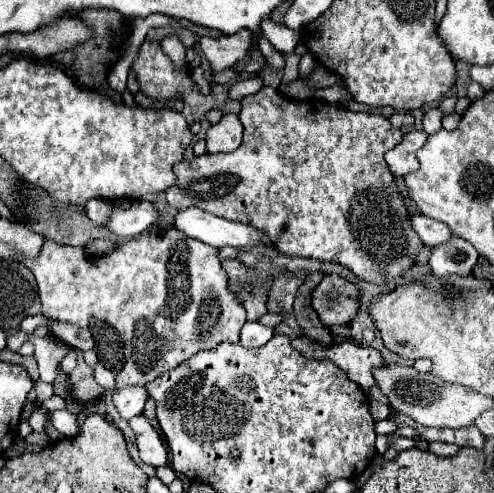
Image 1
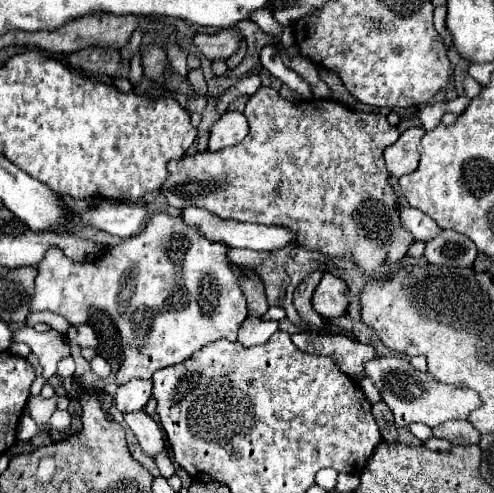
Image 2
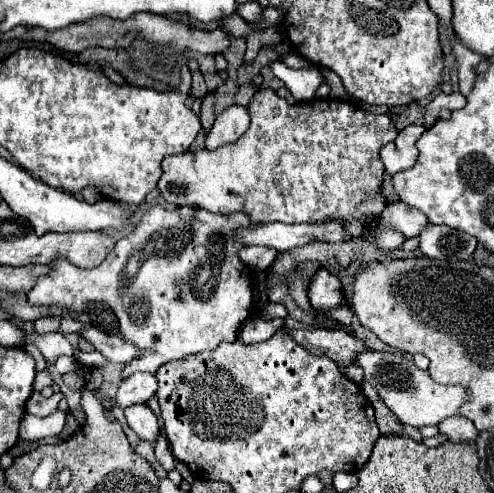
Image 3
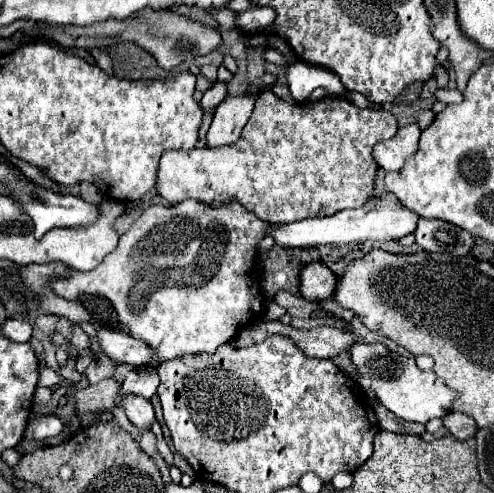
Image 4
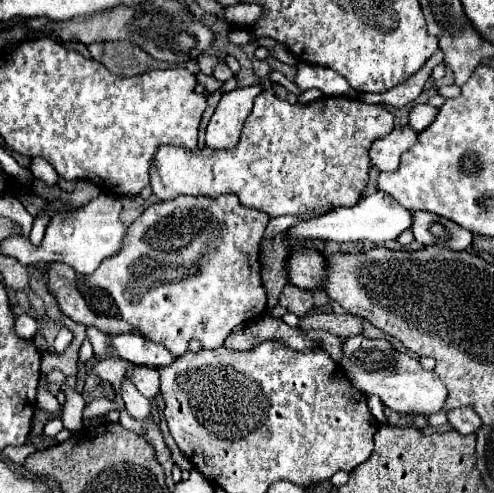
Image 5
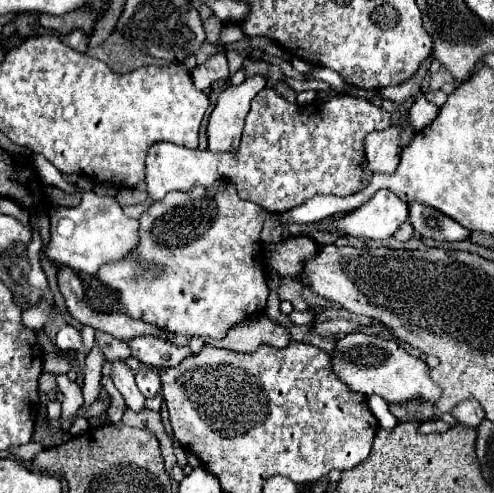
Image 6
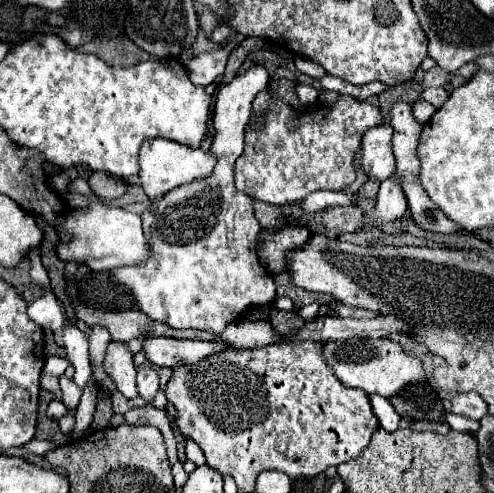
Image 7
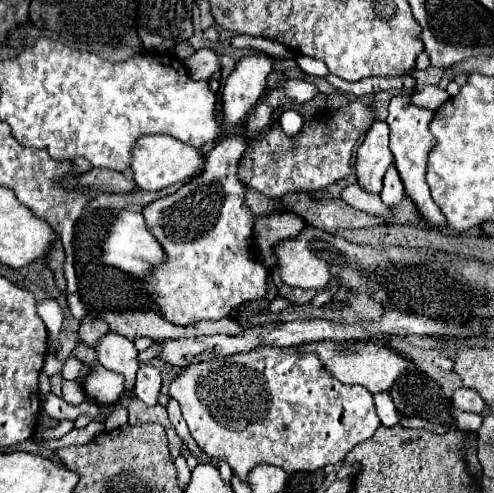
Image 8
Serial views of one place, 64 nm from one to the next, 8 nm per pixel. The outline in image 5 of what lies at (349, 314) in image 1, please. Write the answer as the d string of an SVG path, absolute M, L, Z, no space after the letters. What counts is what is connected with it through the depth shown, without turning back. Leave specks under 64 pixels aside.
M300 250L292 252L288 260L288 274L291 283L302 290L316 290L324 286L326 280L326 260L320 252Z

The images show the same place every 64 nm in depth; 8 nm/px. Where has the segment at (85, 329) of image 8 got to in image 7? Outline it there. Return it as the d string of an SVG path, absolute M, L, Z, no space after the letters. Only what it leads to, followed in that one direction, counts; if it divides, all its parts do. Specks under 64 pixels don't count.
M94 326L88 342L90 342L90 362L92 362L92 370L94 370L104 364L104 354L106 354L106 348L110 342L110 334L108 334L108 330L104 330L104 326Z

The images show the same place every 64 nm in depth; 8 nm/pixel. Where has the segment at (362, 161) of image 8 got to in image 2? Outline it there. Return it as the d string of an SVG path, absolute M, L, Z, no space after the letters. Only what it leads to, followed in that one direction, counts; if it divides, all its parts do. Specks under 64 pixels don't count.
M408 128L402 132L396 144L388 146L384 150L384 160L388 166L388 172L396 178L410 174L418 168L418 144L424 138L426 130L424 128Z

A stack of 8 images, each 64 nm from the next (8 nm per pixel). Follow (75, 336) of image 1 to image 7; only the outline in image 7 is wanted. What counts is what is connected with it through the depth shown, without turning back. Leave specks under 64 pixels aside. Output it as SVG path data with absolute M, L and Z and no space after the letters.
M144 338L142 352L146 360L156 366L176 368L188 362L198 362L208 354L226 350L226 344L202 340L176 340L176 338Z

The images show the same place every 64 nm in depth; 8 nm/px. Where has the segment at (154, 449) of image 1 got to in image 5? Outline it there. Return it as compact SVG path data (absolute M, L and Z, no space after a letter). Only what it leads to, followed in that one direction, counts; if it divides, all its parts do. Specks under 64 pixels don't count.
M126 378L122 380L122 400L124 400L128 414L132 414L132 418L136 418L136 420L150 418L152 402L148 398L140 396L140 392L134 388L134 384Z

